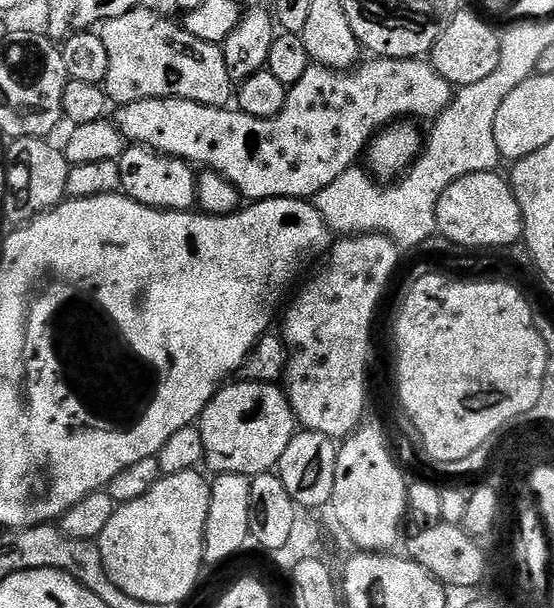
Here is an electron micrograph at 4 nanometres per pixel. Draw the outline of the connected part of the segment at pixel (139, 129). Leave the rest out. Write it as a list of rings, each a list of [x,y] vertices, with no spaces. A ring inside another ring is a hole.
[[[377,58],[372,62],[374,64],[362,63],[352,70],[325,68],[321,64],[310,63],[307,74],[303,74],[303,78],[299,78],[299,82],[289,88],[283,110],[279,110],[279,114],[269,120],[255,118],[229,106],[212,108],[190,100],[140,100],[120,105],[116,109],[115,123],[129,144],[154,148],[165,156],[188,160],[194,166],[202,164],[202,169],[218,172],[224,180],[231,182],[246,201],[271,198],[309,200],[317,196],[319,190],[331,186],[339,174],[354,167],[360,161],[357,159],[366,155],[373,137],[384,128],[410,118],[417,122],[432,121],[443,110],[447,110],[454,98],[454,85],[447,83],[433,69],[432,63],[424,59]]]

